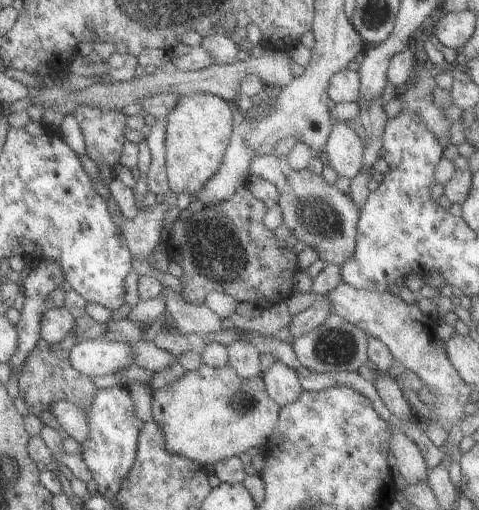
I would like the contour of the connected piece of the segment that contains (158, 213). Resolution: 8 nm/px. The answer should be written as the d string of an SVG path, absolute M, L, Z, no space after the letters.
M111 198L107 203L113 223L120 228L124 244L133 259L147 259L159 241L163 216L169 205L160 198L154 206L139 209L131 219L121 216Z

